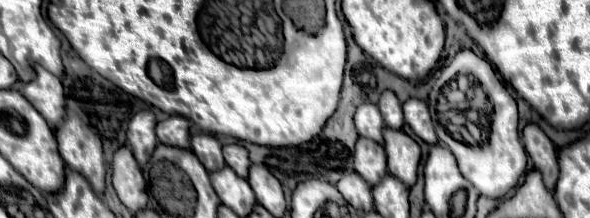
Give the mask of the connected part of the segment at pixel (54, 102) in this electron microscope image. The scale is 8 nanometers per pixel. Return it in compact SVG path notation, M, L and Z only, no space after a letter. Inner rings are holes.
M35 67L35 71L37 79L33 83L19 85L17 89L45 117L49 127L55 131L65 119L63 85L55 75L49 75L49 71L41 71L41 67Z

